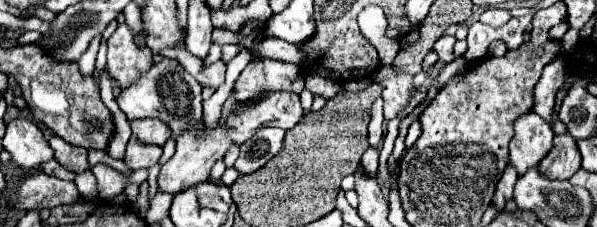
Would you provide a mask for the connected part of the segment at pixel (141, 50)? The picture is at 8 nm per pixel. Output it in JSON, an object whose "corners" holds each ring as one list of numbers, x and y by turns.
{"corners":[[123,23,107,41,107,73,119,83,119,87,131,85,151,65,151,49,141,35,141,47,133,43,133,33]]}

